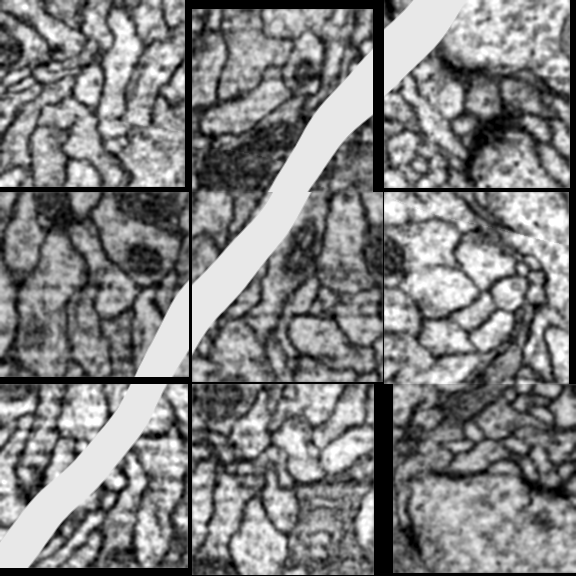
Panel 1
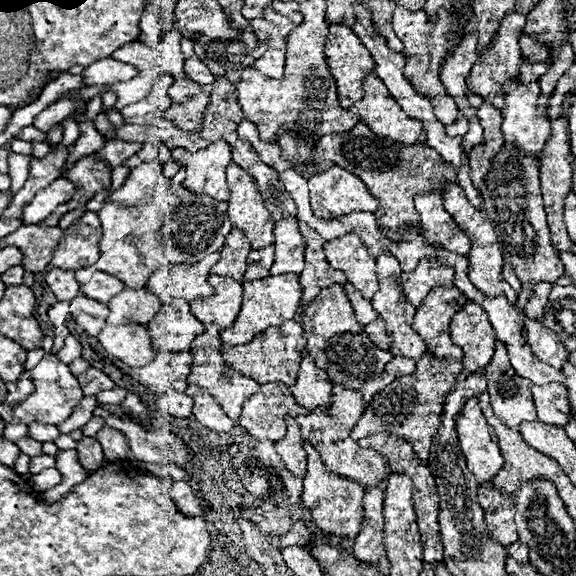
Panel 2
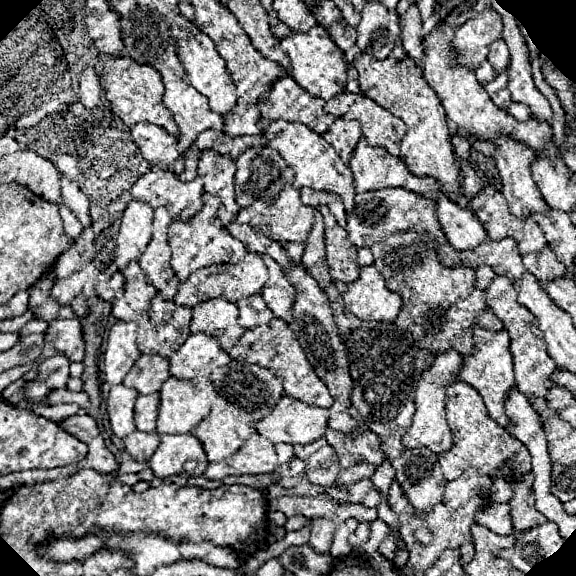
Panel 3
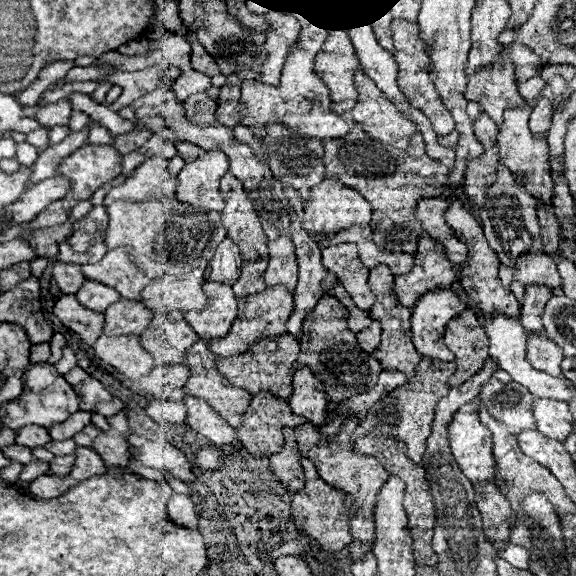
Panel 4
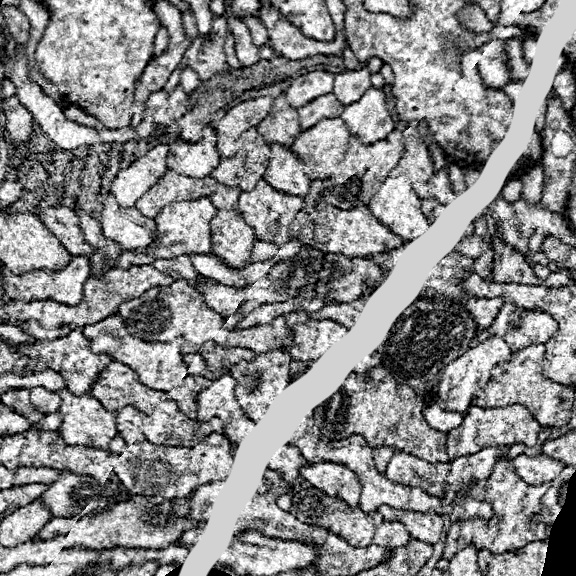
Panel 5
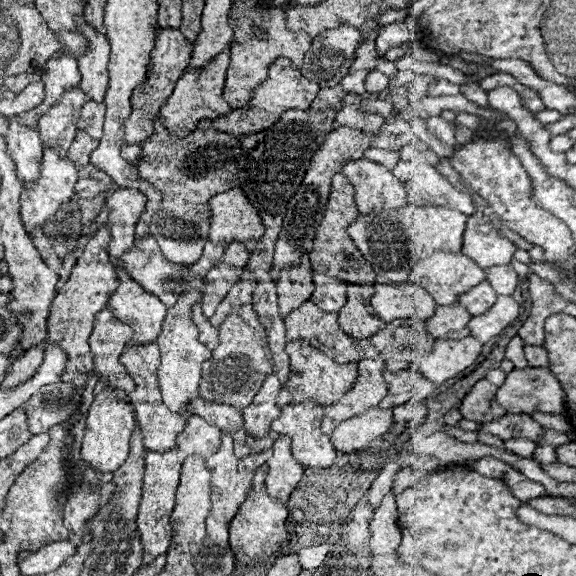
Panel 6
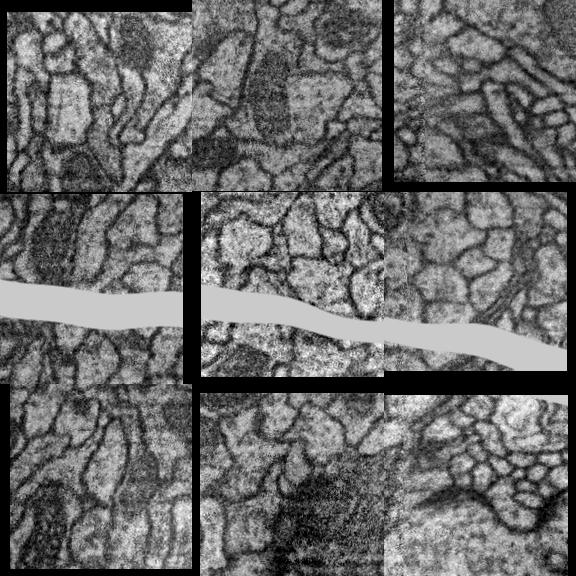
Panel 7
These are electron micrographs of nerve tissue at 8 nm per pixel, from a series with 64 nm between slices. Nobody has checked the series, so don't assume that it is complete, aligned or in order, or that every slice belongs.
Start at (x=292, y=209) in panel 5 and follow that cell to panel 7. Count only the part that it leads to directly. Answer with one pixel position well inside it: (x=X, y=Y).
(x=369, y=296)

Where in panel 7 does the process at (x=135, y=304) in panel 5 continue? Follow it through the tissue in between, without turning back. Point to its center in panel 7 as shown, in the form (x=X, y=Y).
(x=261, y=338)

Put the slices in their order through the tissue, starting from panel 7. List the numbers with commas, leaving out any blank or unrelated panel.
7, 2, 4, 6, 3, 1, 5

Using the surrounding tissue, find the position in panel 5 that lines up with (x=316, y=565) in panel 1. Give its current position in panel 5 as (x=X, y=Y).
(x=25, y=177)

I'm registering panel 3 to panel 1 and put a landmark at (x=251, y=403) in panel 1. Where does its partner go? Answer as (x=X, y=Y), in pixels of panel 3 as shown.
(x=236, y=191)

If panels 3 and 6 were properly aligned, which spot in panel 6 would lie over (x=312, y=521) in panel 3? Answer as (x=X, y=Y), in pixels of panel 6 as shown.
(x=433, y=105)

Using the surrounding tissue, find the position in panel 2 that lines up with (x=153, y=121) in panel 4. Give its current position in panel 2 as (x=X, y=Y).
(x=148, y=129)

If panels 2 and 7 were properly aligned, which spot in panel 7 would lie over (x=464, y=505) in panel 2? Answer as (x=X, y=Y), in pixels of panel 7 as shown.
(x=123, y=518)

